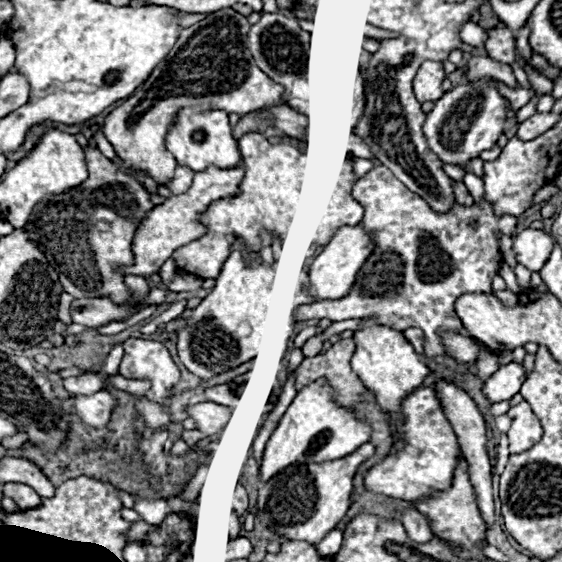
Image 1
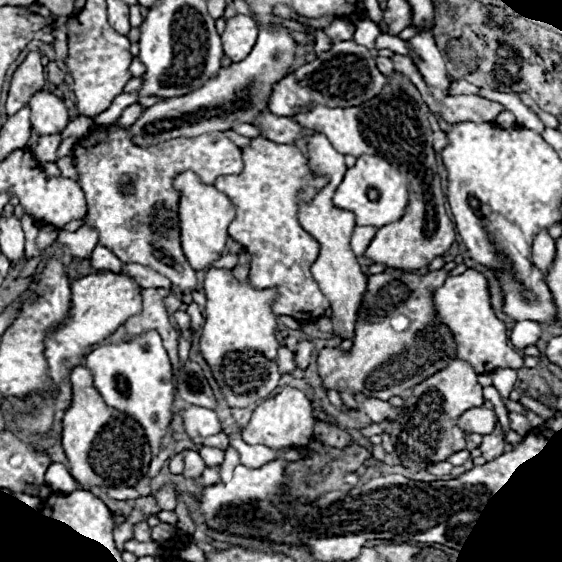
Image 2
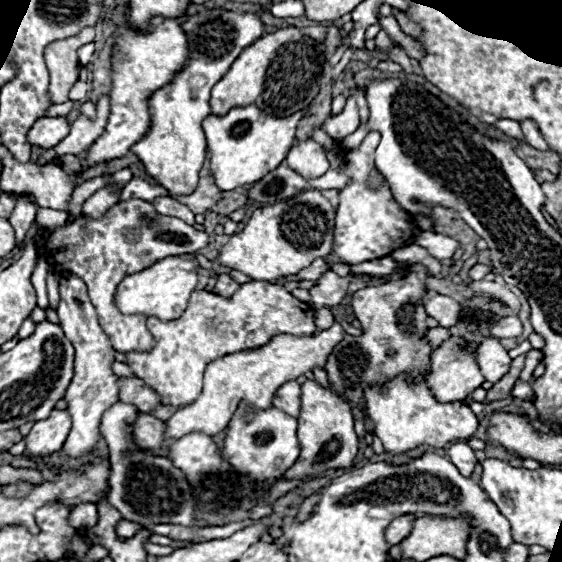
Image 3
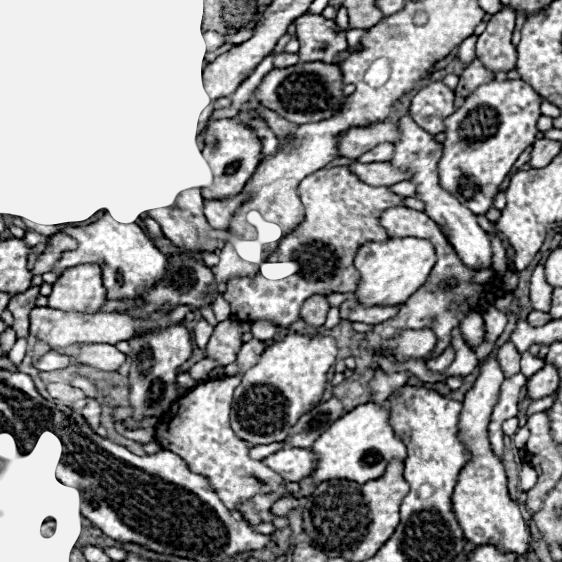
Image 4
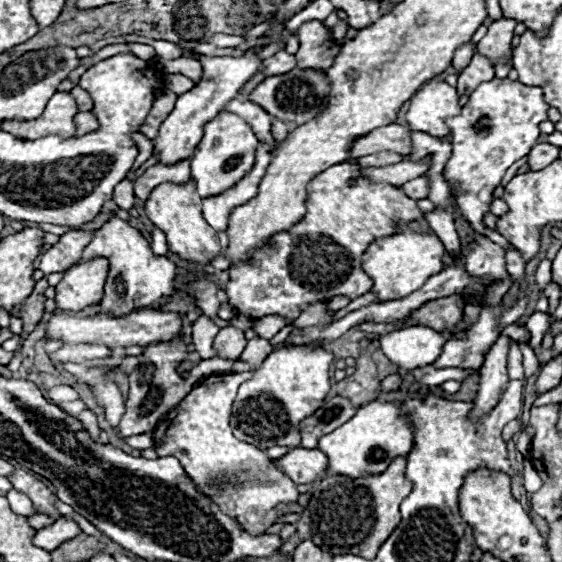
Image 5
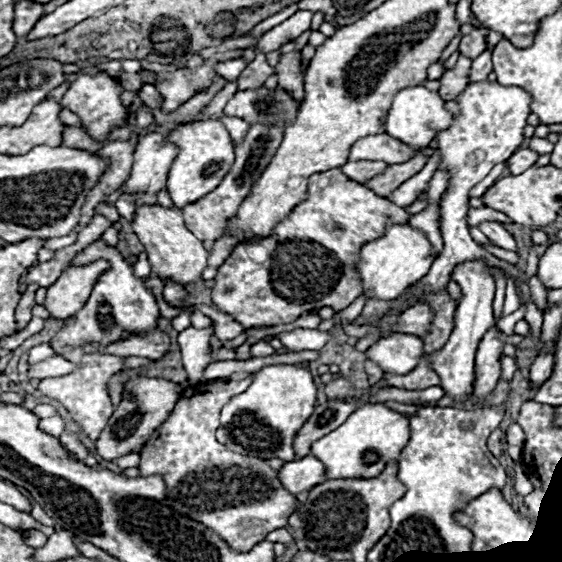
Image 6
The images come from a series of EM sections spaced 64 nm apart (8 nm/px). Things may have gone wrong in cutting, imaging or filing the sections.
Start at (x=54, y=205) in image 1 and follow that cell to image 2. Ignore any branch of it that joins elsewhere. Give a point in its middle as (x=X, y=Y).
(x=381, y=362)

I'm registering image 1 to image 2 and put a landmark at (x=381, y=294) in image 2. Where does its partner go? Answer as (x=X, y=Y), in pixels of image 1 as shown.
(x=138, y=213)

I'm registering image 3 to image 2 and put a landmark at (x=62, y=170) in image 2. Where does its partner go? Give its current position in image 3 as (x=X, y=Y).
(x=46, y=211)

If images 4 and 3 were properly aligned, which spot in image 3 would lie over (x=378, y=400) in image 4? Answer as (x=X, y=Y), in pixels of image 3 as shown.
(x=205, y=184)

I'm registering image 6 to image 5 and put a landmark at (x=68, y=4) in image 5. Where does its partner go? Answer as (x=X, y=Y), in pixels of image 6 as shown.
(x=44, y=18)

